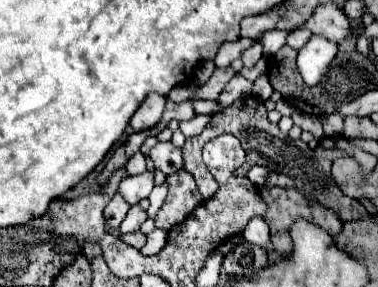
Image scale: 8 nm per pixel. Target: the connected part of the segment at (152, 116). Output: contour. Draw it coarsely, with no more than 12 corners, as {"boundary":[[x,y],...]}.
{"boundary":[[148,94],[130,118],[134,132],[152,128],[166,104],[160,94]]}

